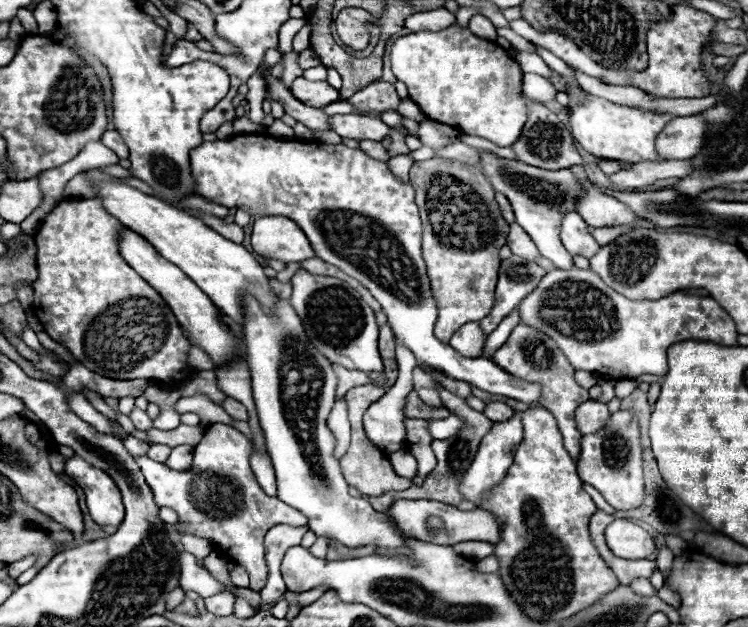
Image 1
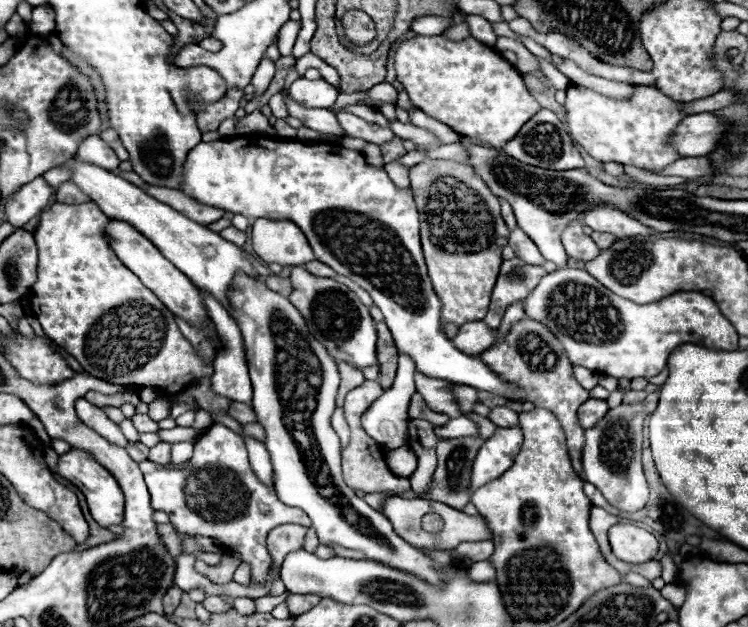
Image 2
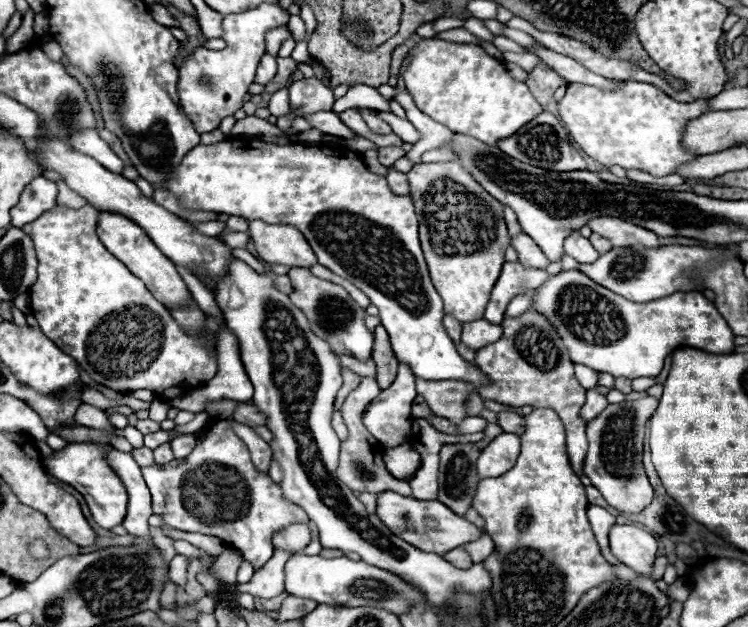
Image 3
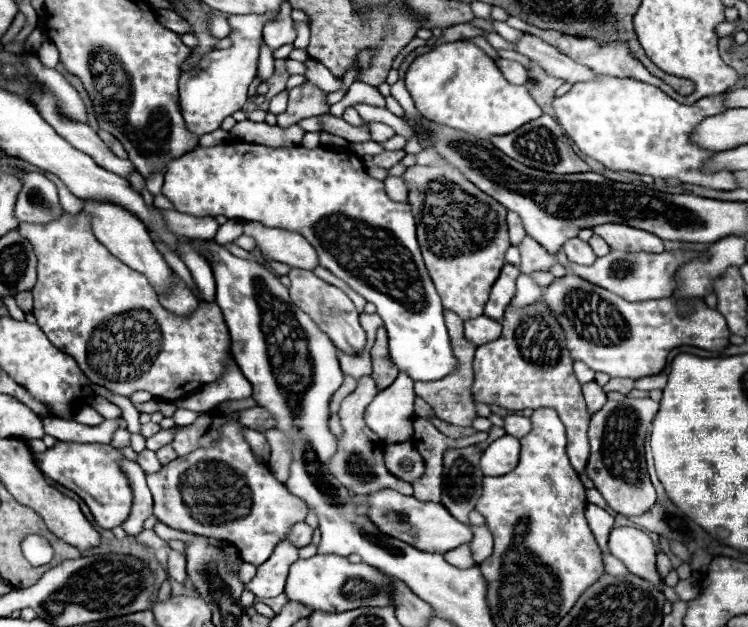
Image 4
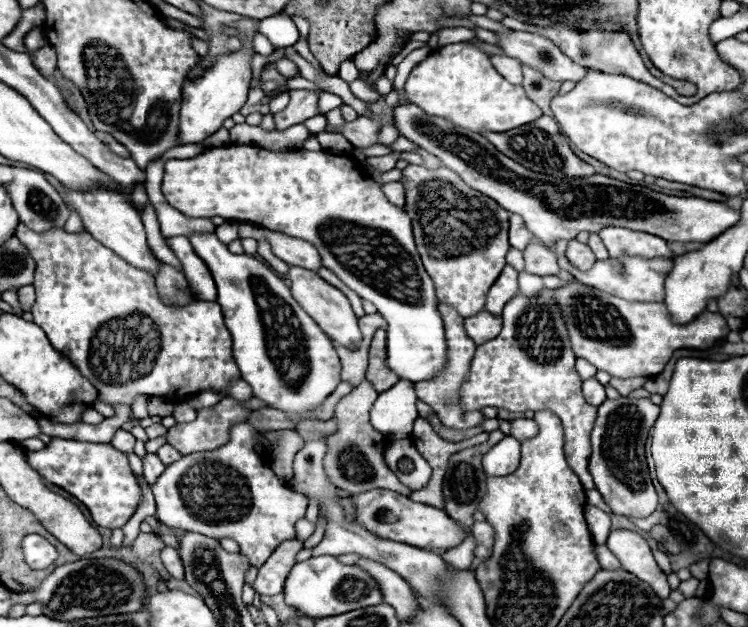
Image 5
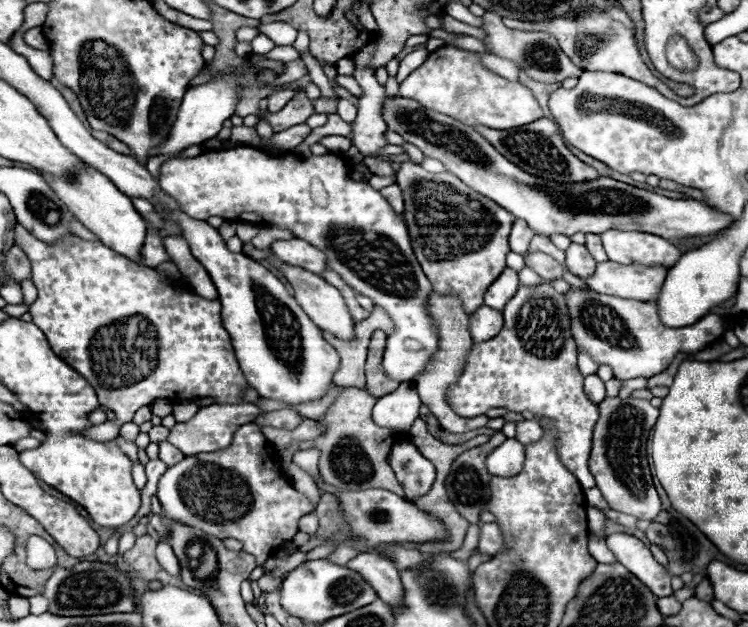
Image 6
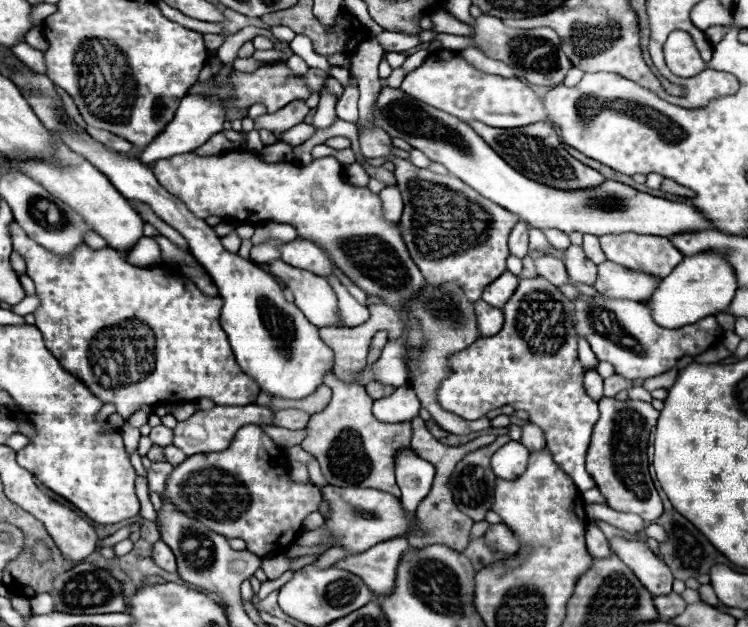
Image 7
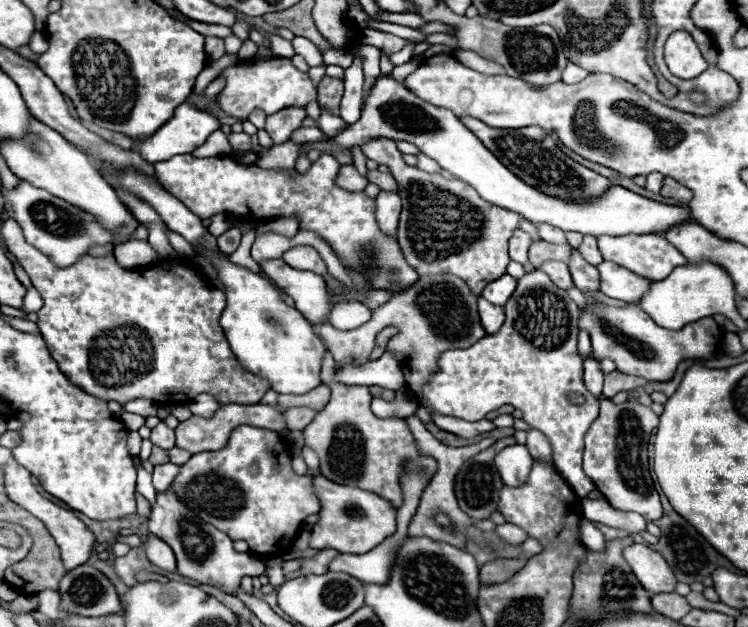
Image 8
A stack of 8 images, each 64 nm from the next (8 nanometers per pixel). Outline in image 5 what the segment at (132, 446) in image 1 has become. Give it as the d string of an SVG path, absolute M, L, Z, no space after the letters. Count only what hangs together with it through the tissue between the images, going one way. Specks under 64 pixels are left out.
M146 454L146 458L144 458L144 478L146 478L148 486L154 484L156 476L160 476L160 474L164 472L164 468L166 468L166 466L158 460L156 454Z

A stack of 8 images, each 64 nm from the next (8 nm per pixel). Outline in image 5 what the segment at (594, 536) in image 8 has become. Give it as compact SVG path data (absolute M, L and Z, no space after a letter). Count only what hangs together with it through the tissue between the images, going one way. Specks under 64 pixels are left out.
M594 544L594 550L596 550L596 558L598 558L602 568L612 568L612 570L620 568L620 562L616 560L616 556L604 544Z

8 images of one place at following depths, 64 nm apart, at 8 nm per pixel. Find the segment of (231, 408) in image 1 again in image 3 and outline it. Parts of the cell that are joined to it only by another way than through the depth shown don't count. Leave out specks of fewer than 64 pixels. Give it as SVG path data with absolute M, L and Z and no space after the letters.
M240 404L240 406L236 408L236 412L234 412L232 418L234 418L236 422L246 424L246 426L252 426L252 428L256 428L256 426L266 426L266 424L268 424L266 416L264 416L256 406L250 406L250 404Z

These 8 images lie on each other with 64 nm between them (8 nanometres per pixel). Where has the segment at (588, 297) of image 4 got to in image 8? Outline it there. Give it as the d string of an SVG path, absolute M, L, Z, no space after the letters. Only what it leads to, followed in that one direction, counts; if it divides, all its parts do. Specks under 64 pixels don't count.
M588 302L588 308L580 312L580 328L590 334L592 352L598 360L608 356L616 362L616 368L620 372L642 376L652 382L666 382L674 378L674 372L682 360L712 358L712 354L718 350L718 340L722 336L714 318L700 318L698 322L692 322L682 330L660 328L646 312L642 312L638 304L618 308Z

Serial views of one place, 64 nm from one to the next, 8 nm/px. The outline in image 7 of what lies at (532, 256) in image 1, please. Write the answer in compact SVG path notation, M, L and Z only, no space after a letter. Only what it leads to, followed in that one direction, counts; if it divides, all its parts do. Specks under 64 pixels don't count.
M542 256L542 258L536 258L534 264L536 264L538 274L544 276L546 280L550 280L552 284L556 284L556 286L568 284L568 272L566 272L566 266L560 258Z

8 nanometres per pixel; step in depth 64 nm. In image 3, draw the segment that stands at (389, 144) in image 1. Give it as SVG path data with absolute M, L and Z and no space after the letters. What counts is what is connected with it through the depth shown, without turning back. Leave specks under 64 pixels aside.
M390 146L390 148L378 148L378 160L382 166L392 166L398 158L402 158L406 152L402 148L396 148L396 146Z

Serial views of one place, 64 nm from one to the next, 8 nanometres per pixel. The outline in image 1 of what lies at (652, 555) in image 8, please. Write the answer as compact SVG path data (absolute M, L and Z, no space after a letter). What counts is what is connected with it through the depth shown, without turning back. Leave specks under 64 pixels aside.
M624 518L614 520L606 528L606 542L610 550L624 560L644 560L656 552L654 538L644 528Z

